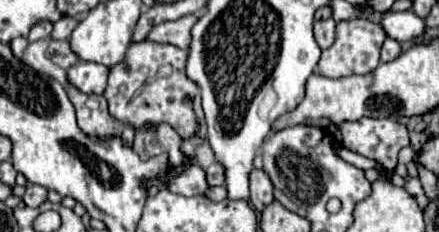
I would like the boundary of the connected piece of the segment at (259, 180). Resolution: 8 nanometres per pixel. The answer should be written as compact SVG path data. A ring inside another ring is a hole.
M254 169L250 173L250 205L254 211L262 211L266 205L274 201L272 197L272 181L264 171Z

